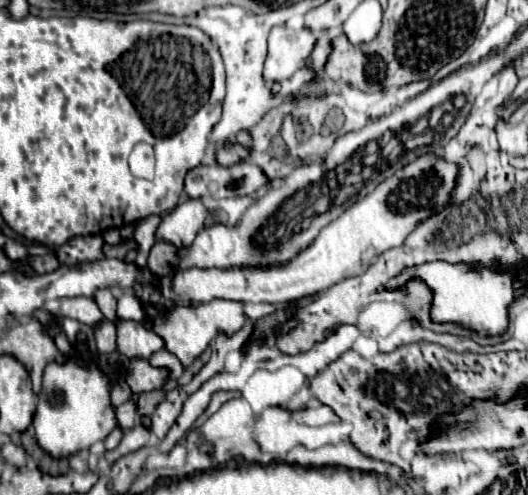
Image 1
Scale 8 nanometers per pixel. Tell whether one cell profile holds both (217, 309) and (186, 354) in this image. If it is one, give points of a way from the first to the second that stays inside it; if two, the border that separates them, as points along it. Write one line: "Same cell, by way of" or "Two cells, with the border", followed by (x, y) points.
Same cell, by way of (205, 333)

